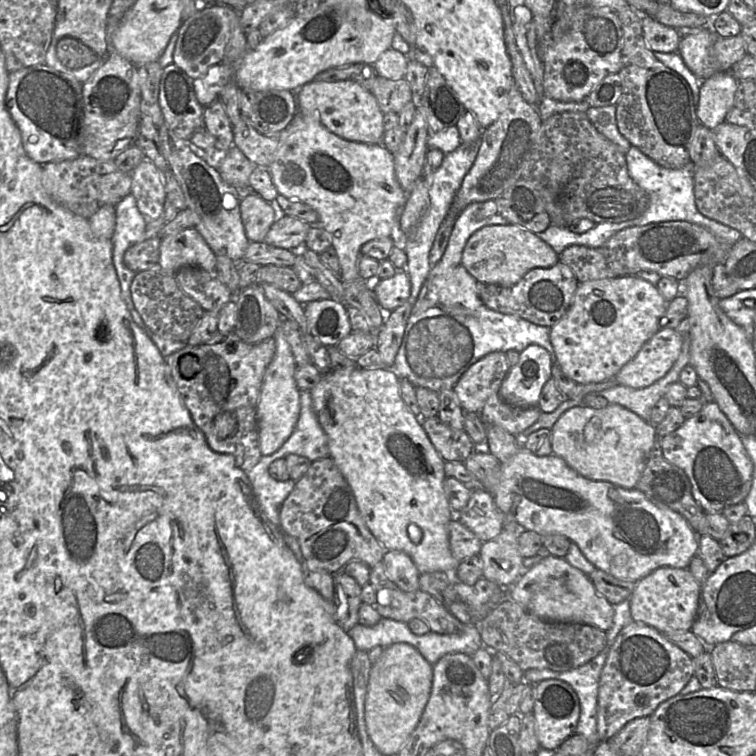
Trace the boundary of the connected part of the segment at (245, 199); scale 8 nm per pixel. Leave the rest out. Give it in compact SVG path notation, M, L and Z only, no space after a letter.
M244 192L240 202L240 215L250 242L264 242L278 214L276 202L267 202L254 192Z

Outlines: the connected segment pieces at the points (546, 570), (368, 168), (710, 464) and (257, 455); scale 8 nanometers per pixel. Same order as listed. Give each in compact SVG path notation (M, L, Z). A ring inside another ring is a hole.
M553 555L524 570L518 580L508 587L506 596L520 604L532 615L556 623L580 623L606 632L613 624L613 606L597 593L590 577L571 566L566 559Z
M298 111L288 127L279 134L275 157L267 169L279 194L303 202L318 213L318 225L330 235L332 248L338 256L341 281L362 278L358 260L365 243L384 237L396 237L407 193L396 178L393 154L384 145L343 139L330 132L316 117Z
M711 401L704 402L702 409L694 416L687 418L678 429L659 438L663 457L685 472L691 484L694 500L706 513L721 513L728 506L744 503L751 489L753 463L740 436L717 403Z
M233 331L228 335L216 332L208 343L186 345L165 358L166 380L180 394L209 447L214 452L233 455L235 464L244 472L252 469L262 457L256 409L264 374L275 351L273 337L258 344L247 344ZM222 412L231 412L237 419L235 432L224 439L219 438L213 430L213 420Z

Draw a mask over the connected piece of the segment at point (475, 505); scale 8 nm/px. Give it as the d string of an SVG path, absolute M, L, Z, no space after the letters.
M471 489L465 508L458 512L459 521L482 542L497 537L503 530L503 513L497 508L494 497L486 489Z

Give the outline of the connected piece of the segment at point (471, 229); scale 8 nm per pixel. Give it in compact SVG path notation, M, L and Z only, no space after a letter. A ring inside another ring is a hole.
M473 202L458 214L445 252L440 261L431 267L412 308L394 366L388 368L394 370L399 379L407 378L415 387L425 387L436 392L451 389L468 368L485 355L496 351L506 353L509 350L520 353L530 344L545 348L553 364L556 363L556 355L550 341L550 327L540 326L516 315L502 314L488 308L478 296L477 281L462 264L464 247L474 232L484 226L510 224L499 214L477 220L476 212L480 208L482 203Z

